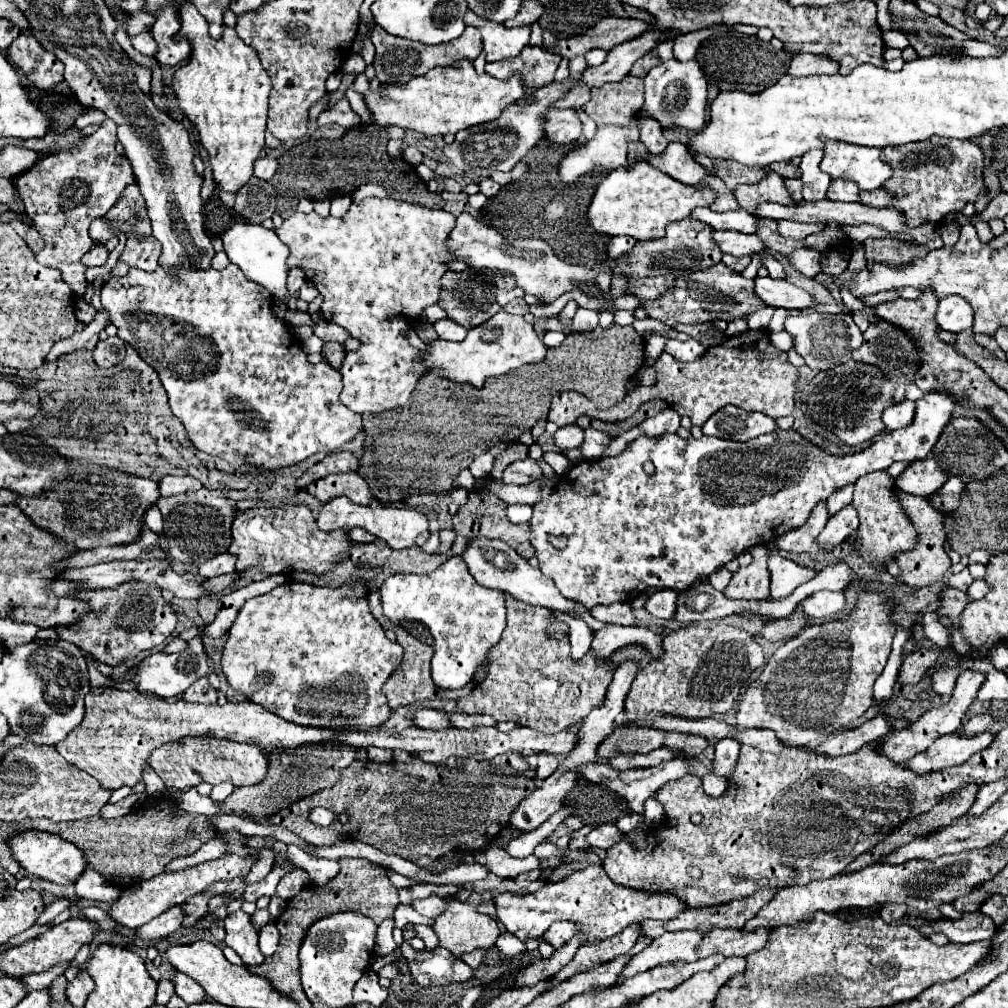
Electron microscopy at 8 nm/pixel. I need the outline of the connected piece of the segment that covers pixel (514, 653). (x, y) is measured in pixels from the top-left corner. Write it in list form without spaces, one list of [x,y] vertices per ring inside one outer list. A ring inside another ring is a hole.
[[[506,595],[506,607],[506,629],[486,659],[488,675],[470,695],[458,699],[456,707],[464,713],[488,713],[496,721],[514,721],[542,733],[556,733],[580,723],[594,707],[602,705],[616,669],[614,661],[594,659],[590,651],[578,661],[572,659],[568,635],[554,639],[548,631],[554,623],[550,609],[532,607],[510,595]]]

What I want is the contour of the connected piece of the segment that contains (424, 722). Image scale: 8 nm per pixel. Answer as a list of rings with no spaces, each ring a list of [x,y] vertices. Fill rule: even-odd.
[[[418,709],[414,715],[414,725],[422,729],[444,731],[450,729],[450,715],[438,709]]]

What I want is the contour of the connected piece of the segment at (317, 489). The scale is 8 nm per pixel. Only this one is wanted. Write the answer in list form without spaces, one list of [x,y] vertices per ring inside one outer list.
[[[348,471],[344,475],[326,475],[310,483],[308,491],[322,503],[330,501],[336,495],[346,495],[358,505],[374,505],[374,507],[384,505],[372,495],[372,487],[366,485],[366,479],[360,479],[360,475],[354,471]]]

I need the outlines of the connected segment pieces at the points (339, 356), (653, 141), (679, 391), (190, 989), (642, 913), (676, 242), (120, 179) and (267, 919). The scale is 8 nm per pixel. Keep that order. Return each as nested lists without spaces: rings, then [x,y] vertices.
[[[326,343],[322,353],[324,353],[324,359],[336,369],[342,365],[342,359],[346,357],[346,349],[342,343]]]
[[[640,111],[638,113],[638,127],[640,127],[640,139],[642,139],[642,143],[648,147],[648,151],[652,155],[658,155],[658,153],[662,153],[666,149],[668,141],[662,135],[662,127],[654,117]]]
[[[750,329],[740,337],[726,337],[720,345],[706,349],[706,353],[692,363],[682,363],[680,359],[664,351],[654,363],[654,369],[656,369],[656,385],[634,387],[632,391],[626,393],[624,401],[606,411],[594,409],[592,403],[582,393],[576,391],[558,393],[552,399],[548,419],[554,421],[558,427],[574,423],[578,415],[590,415],[600,421],[616,423],[628,419],[630,415],[636,413],[636,409],[642,403],[652,399],[664,399],[678,415],[688,415],[692,419],[692,425],[700,427],[710,419],[710,415],[714,415],[718,409],[726,405],[736,405],[744,411],[760,411],[764,415],[778,419],[792,413],[794,395],[798,391],[798,379],[800,379],[798,369],[788,363],[788,353],[778,349],[770,341],[766,329]]]
[[[172,969],[172,981],[176,987],[176,995],[180,999],[184,999],[186,1003],[198,1003],[204,999],[204,991],[198,983],[194,983],[194,979],[190,979],[188,975]]]
[[[589,865],[586,869],[572,873],[562,881],[546,883],[536,893],[524,893],[524,895],[510,893],[510,891],[500,893],[496,895],[494,905],[496,905],[498,921],[504,923],[504,927],[522,941],[528,937],[538,939],[558,919],[576,921],[580,925],[580,931],[588,935],[588,941],[594,941],[594,939],[606,939],[610,935],[616,935],[624,927],[644,919],[668,921],[678,917],[682,911],[686,911],[686,903],[673,894],[649,893],[614,885],[606,876],[602,865]]]
[[[682,219],[670,223],[666,227],[666,235],[654,241],[638,241],[634,249],[626,255],[626,259],[614,269],[614,273],[626,273],[628,279],[628,293],[634,293],[642,299],[656,299],[666,289],[674,285],[674,279],[684,275],[686,271],[698,271],[716,265],[722,259],[720,247],[712,239],[712,227],[700,223],[698,219]]]
[[[106,119],[98,127],[98,131],[94,131],[90,137],[86,137],[78,147],[74,147],[70,151],[48,155],[48,157],[40,159],[30,171],[26,171],[14,179],[14,185],[18,187],[18,191],[24,199],[26,215],[36,223],[42,239],[46,241],[44,249],[36,257],[38,263],[60,269],[64,281],[72,287],[74,293],[84,293],[88,287],[88,281],[86,281],[86,269],[88,267],[80,263],[80,257],[92,245],[92,239],[88,237],[90,221],[94,217],[106,215],[108,209],[118,201],[122,189],[132,181],[134,181],[134,173],[132,173],[130,161],[126,159],[126,155],[116,153],[116,123],[112,119]]]
[[[257,909],[253,915],[251,915],[252,923],[254,928],[260,932],[260,929],[266,925],[266,923],[270,923],[274,921],[274,917],[270,915],[267,909]]]

